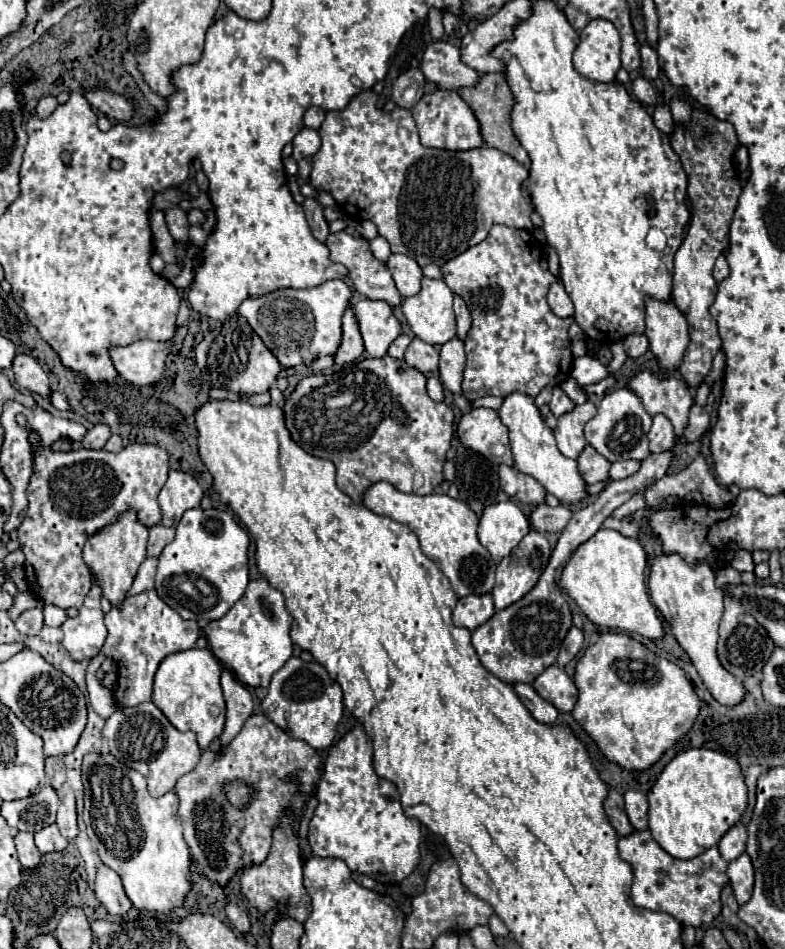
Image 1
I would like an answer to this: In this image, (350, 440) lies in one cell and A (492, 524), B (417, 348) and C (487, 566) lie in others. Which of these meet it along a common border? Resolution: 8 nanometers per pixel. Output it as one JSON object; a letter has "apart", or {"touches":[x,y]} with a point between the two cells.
{"A":"apart","B":{"touches":[413,367]},"C":{"touches":[386,482]}}

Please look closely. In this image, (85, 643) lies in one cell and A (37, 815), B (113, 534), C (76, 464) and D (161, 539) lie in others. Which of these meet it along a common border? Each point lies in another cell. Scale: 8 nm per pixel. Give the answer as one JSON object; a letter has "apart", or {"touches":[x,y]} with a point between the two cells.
{"A":"apart","B":{"touches":[99,583]},"C":{"touches":[87,592]},"D":"apart"}

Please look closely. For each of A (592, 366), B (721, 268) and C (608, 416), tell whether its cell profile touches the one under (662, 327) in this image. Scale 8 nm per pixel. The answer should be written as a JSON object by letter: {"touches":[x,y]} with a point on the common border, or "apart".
{"A":"apart","B":"apart","C":"apart"}

